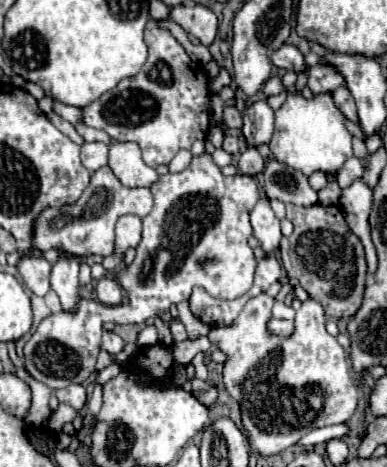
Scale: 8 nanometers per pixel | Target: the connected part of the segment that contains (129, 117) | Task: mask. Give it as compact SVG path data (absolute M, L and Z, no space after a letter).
M148 21L144 31L144 43L148 45L148 61L142 71L134 77L122 79L112 91L104 93L100 99L92 101L82 109L82 121L90 127L106 131L114 141L134 141L142 149L142 159L150 167L168 165L180 149L190 149L194 141L204 139L210 127L206 121L206 109L210 103L208 77L192 67L192 61L184 47L164 29L158 29L156 21Z

